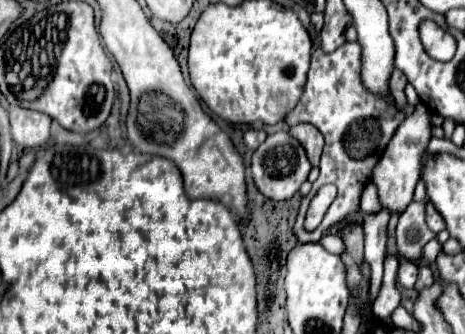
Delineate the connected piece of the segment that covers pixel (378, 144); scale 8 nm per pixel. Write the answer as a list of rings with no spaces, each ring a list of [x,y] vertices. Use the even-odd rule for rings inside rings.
[[[345,42],[341,48],[337,48],[335,52],[329,52],[329,54],[323,52],[321,48],[317,48],[313,52],[305,92],[303,92],[299,104],[293,108],[293,112],[289,112],[285,116],[285,122],[289,126],[307,122],[307,124],[317,126],[321,130],[321,134],[325,136],[325,150],[323,150],[321,166],[319,166],[321,174],[313,182],[311,192],[301,198],[301,206],[299,206],[297,220],[293,226],[293,232],[301,244],[319,242],[321,234],[325,230],[339,226],[339,224],[349,224],[355,218],[355,214],[359,210],[361,194],[367,188],[367,184],[371,182],[373,168],[379,162],[379,158],[383,156],[391,136],[395,134],[395,130],[399,128],[399,124],[403,120],[405,120],[405,114],[397,108],[395,98],[391,94],[381,98],[381,96],[375,96],[373,92],[369,92],[367,88],[363,88],[361,44],[359,42]],[[323,184],[335,184],[337,198],[335,198],[333,206],[327,210],[327,216],[319,224],[319,228],[313,232],[307,232],[303,228],[305,210],[307,210],[311,198],[315,196],[315,192]]]

